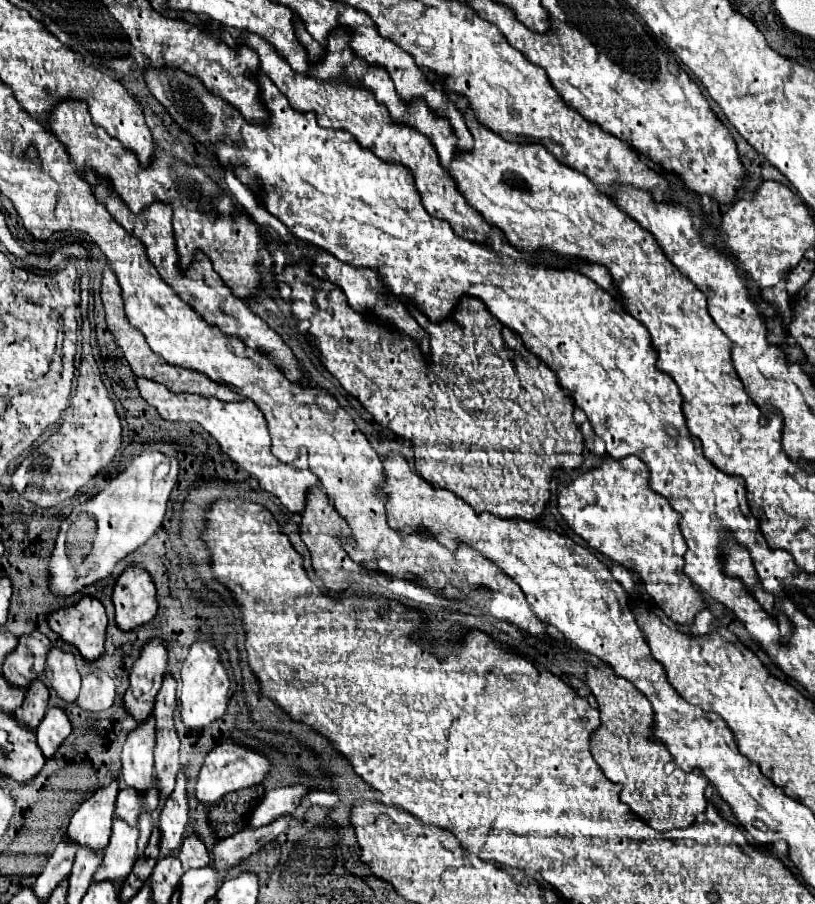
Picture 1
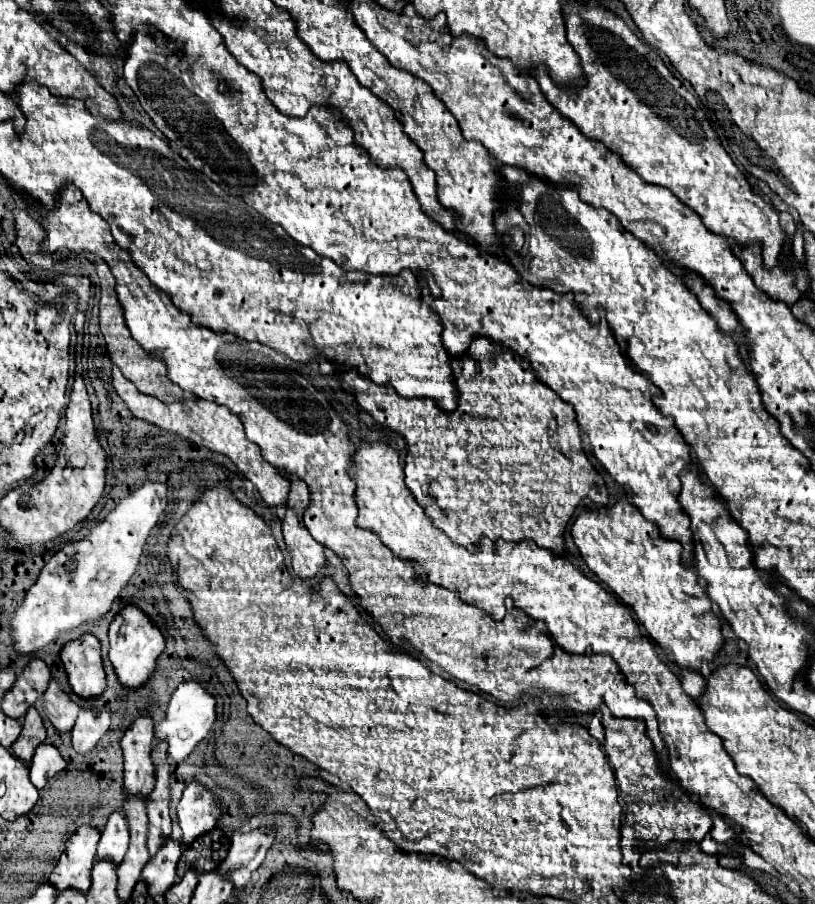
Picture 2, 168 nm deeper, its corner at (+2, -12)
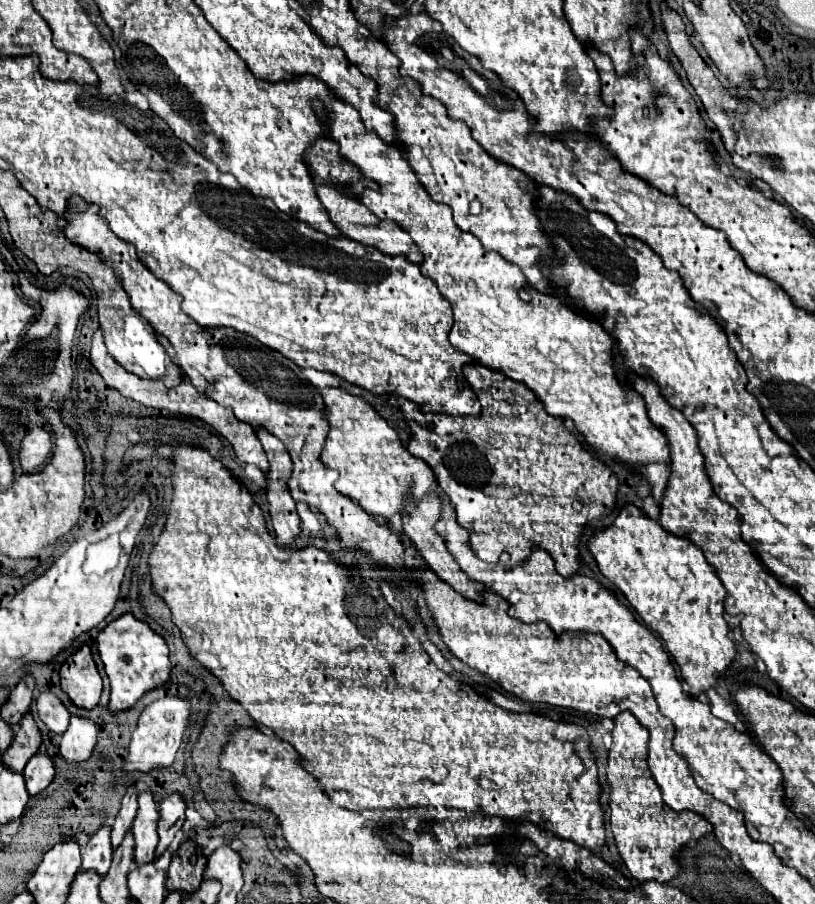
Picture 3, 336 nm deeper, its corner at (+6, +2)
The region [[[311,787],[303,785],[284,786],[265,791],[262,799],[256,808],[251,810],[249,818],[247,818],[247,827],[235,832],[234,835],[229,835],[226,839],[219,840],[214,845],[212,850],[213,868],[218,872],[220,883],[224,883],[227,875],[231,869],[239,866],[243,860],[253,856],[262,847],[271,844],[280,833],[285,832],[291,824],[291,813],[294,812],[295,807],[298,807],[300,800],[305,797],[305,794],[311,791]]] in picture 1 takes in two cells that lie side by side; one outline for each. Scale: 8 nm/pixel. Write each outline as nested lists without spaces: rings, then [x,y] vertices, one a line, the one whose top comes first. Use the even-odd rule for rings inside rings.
[[[303,785],[284,786],[265,791],[256,808],[251,810],[247,818],[247,827],[251,829],[262,828],[282,816],[291,815],[295,807],[311,787]]]
[[[291,815],[282,816],[262,828],[244,828],[219,840],[212,850],[213,868],[218,872],[220,883],[224,883],[231,869],[239,866],[243,860],[253,856],[262,847],[271,844],[280,833],[291,824]]]

